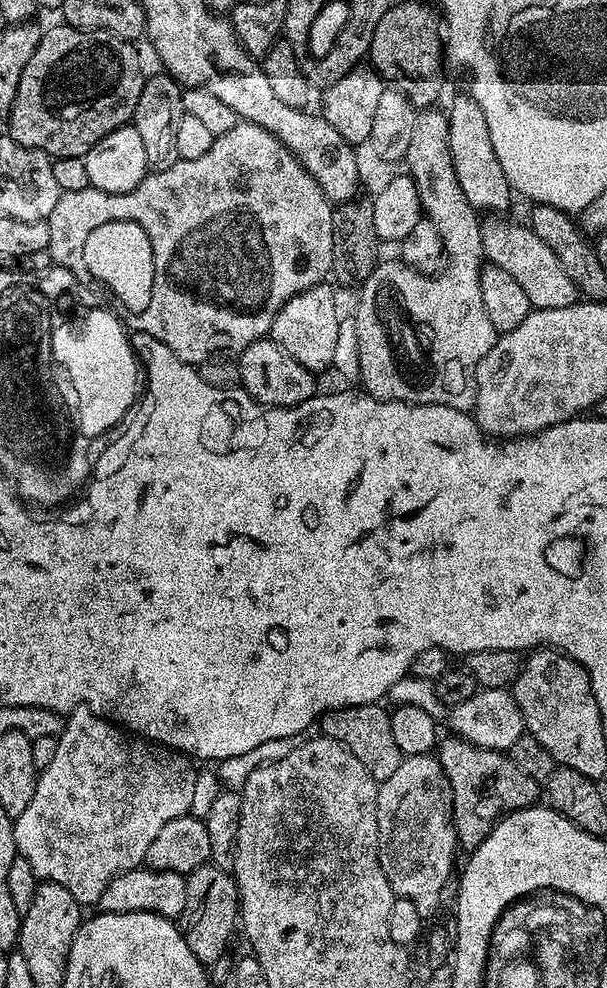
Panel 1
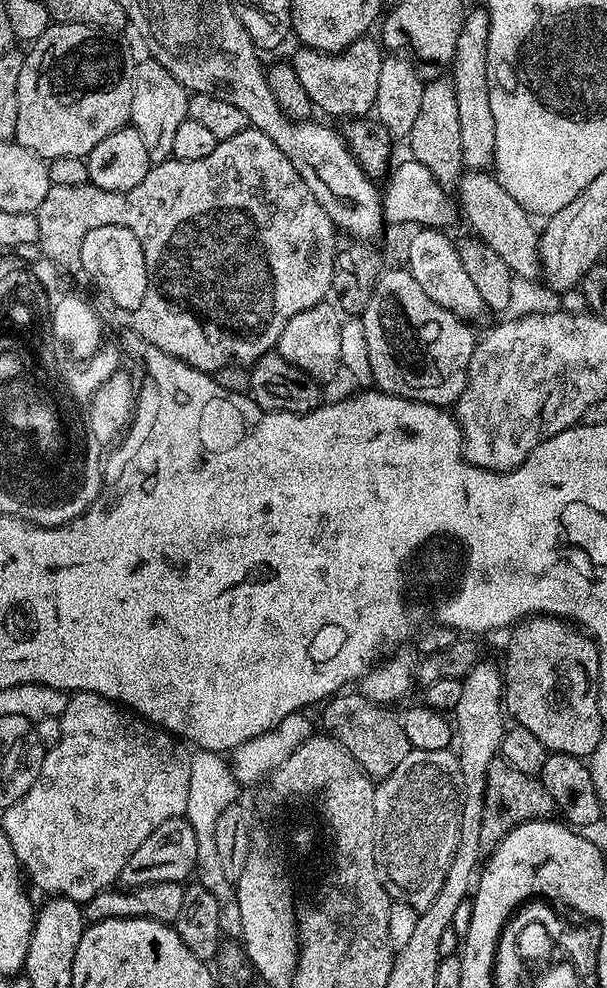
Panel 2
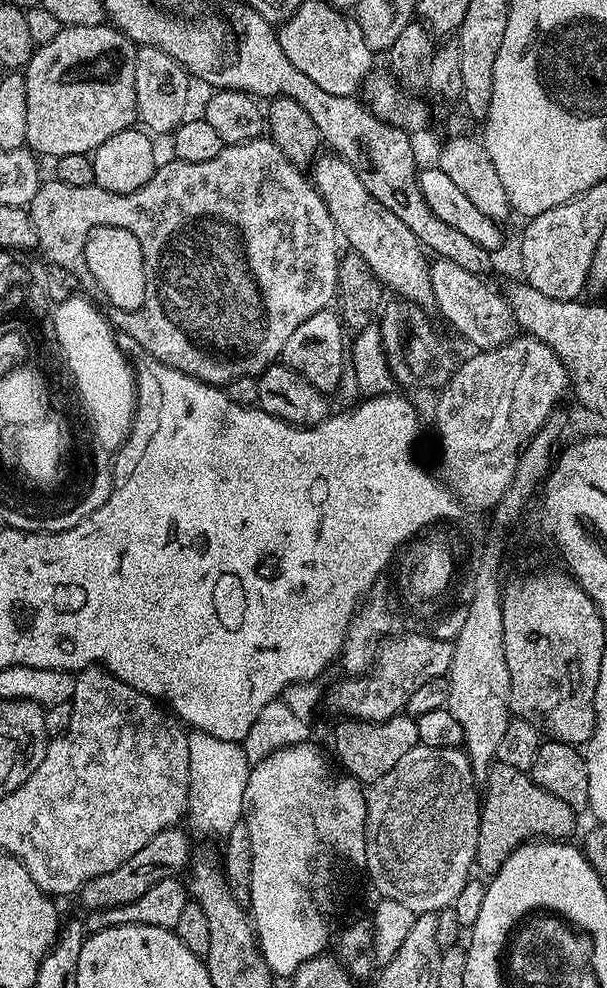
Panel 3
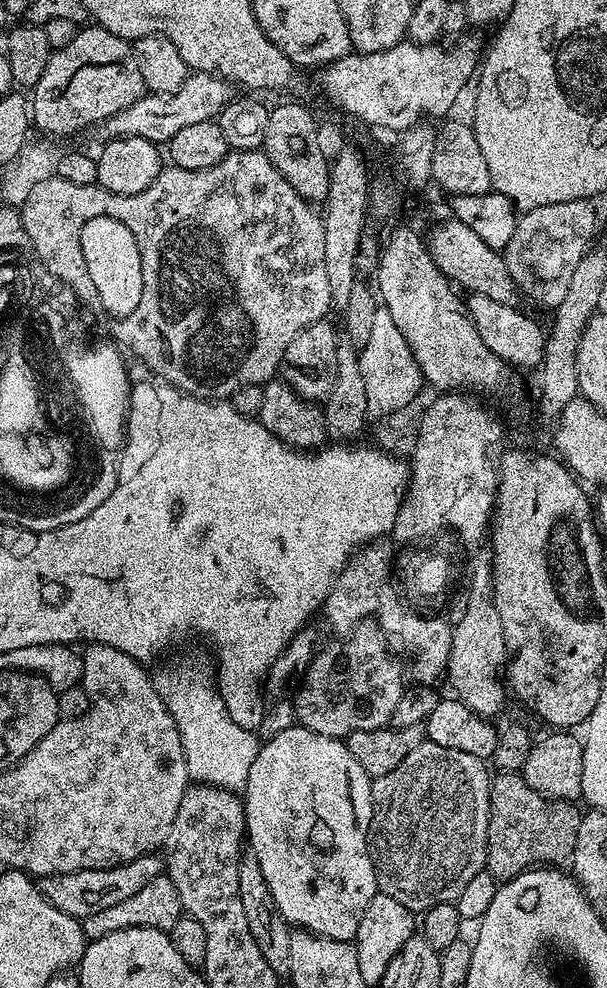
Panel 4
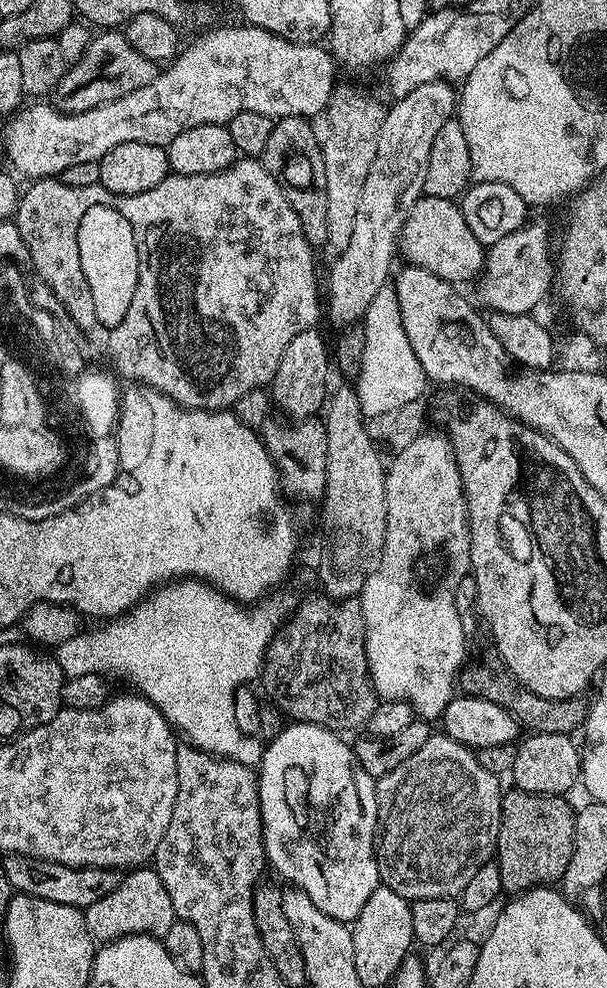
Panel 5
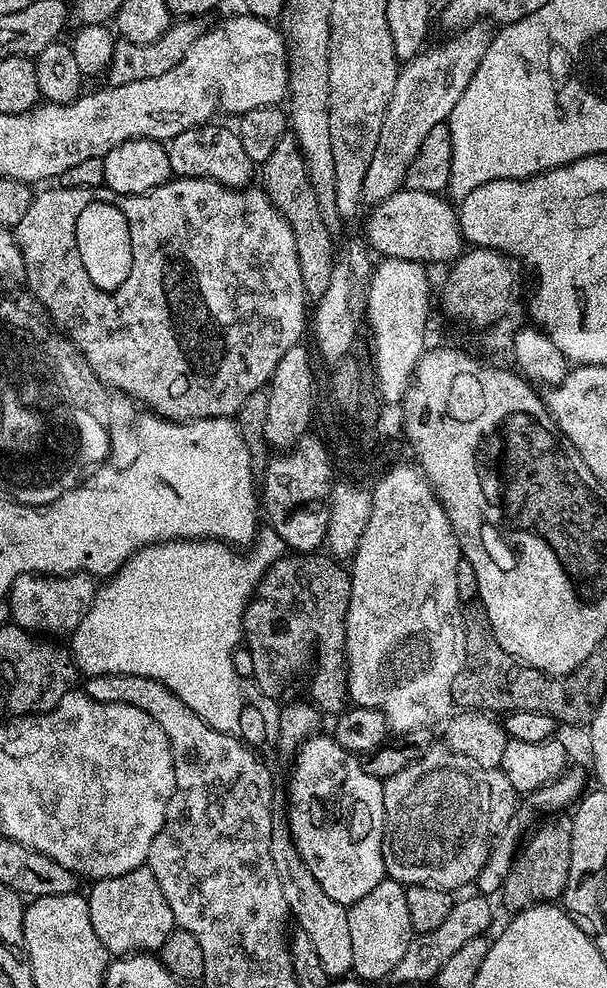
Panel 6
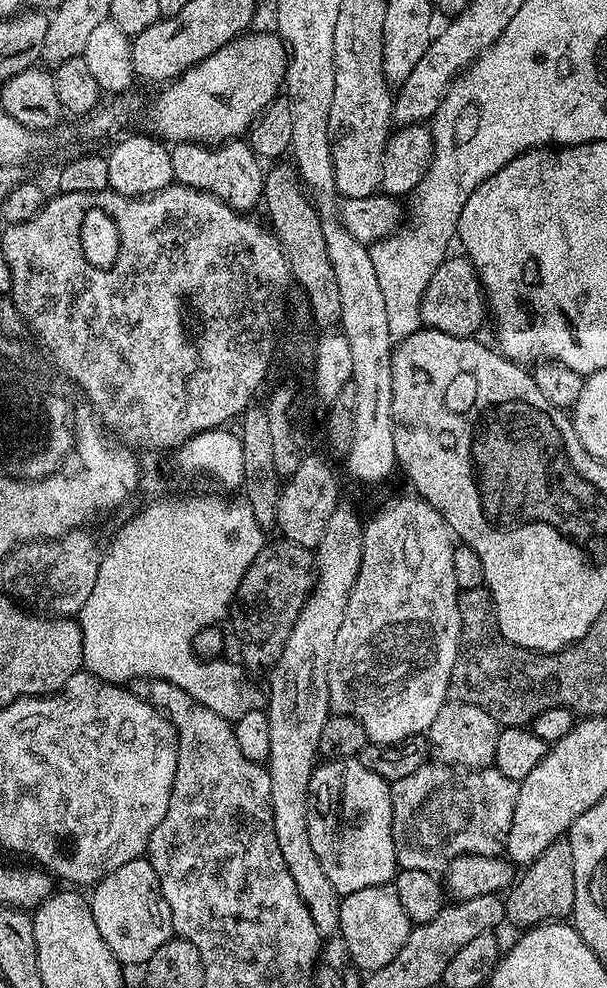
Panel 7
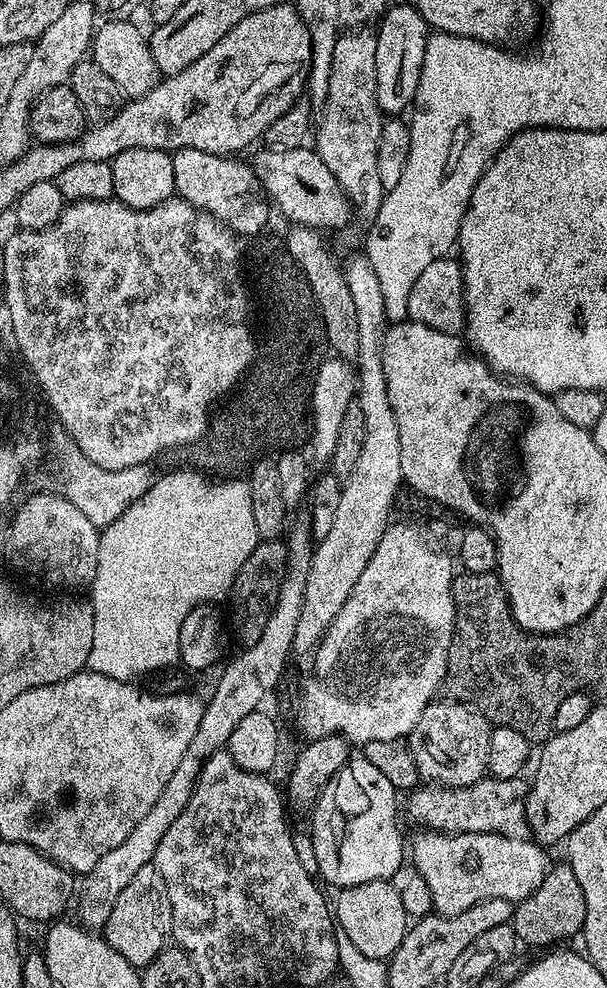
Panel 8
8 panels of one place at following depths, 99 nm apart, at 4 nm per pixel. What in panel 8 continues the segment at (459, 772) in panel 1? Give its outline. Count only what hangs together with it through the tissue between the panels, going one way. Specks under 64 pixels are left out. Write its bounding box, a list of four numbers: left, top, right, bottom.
[512,863,586,949]

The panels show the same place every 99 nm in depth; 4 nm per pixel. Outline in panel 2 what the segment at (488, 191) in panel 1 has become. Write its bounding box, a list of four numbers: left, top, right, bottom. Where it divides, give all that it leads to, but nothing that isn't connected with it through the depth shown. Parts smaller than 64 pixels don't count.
[450,6,496,170]

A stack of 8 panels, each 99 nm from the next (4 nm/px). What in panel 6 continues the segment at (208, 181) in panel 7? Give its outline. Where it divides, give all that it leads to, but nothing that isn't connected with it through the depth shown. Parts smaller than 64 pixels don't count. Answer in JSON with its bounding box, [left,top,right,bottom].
[167,122,254,188]

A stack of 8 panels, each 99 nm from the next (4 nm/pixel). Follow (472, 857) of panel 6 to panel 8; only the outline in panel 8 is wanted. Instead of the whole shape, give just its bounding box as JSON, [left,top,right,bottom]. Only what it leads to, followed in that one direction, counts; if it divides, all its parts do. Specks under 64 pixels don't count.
[408,778,529,836]

